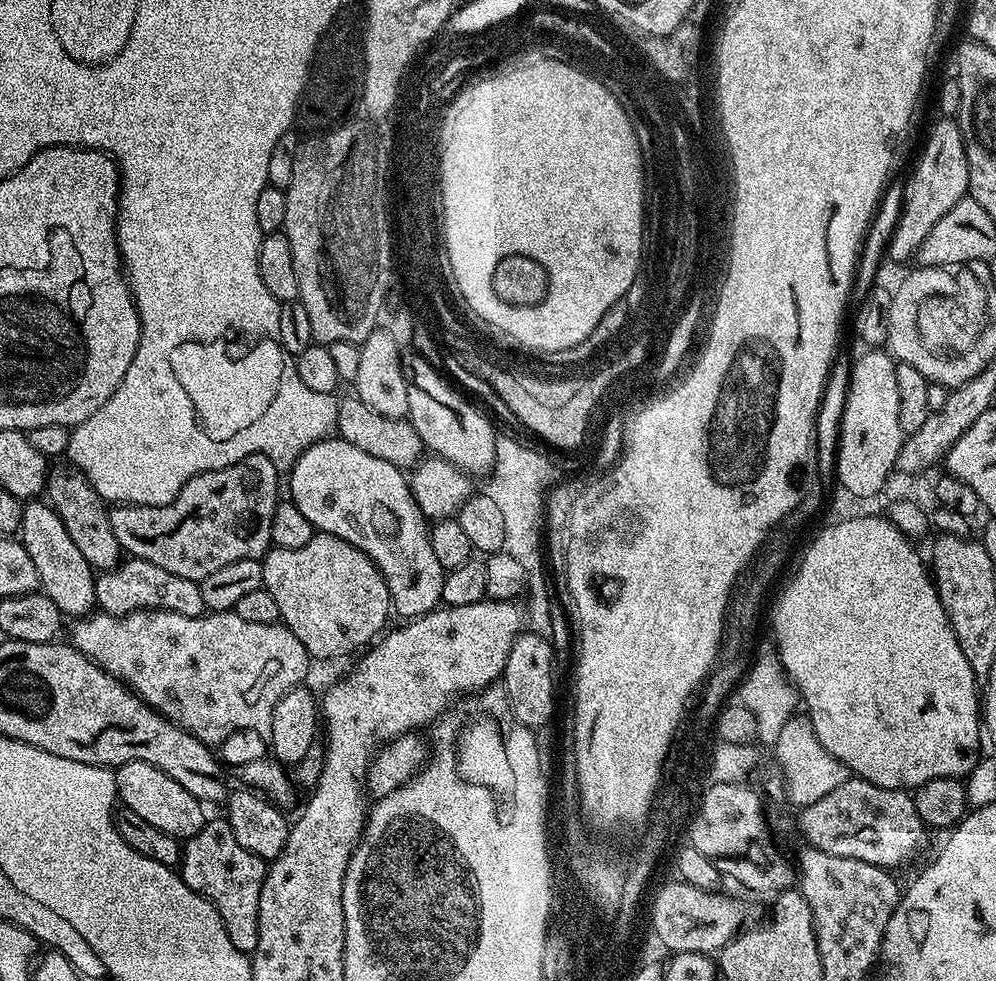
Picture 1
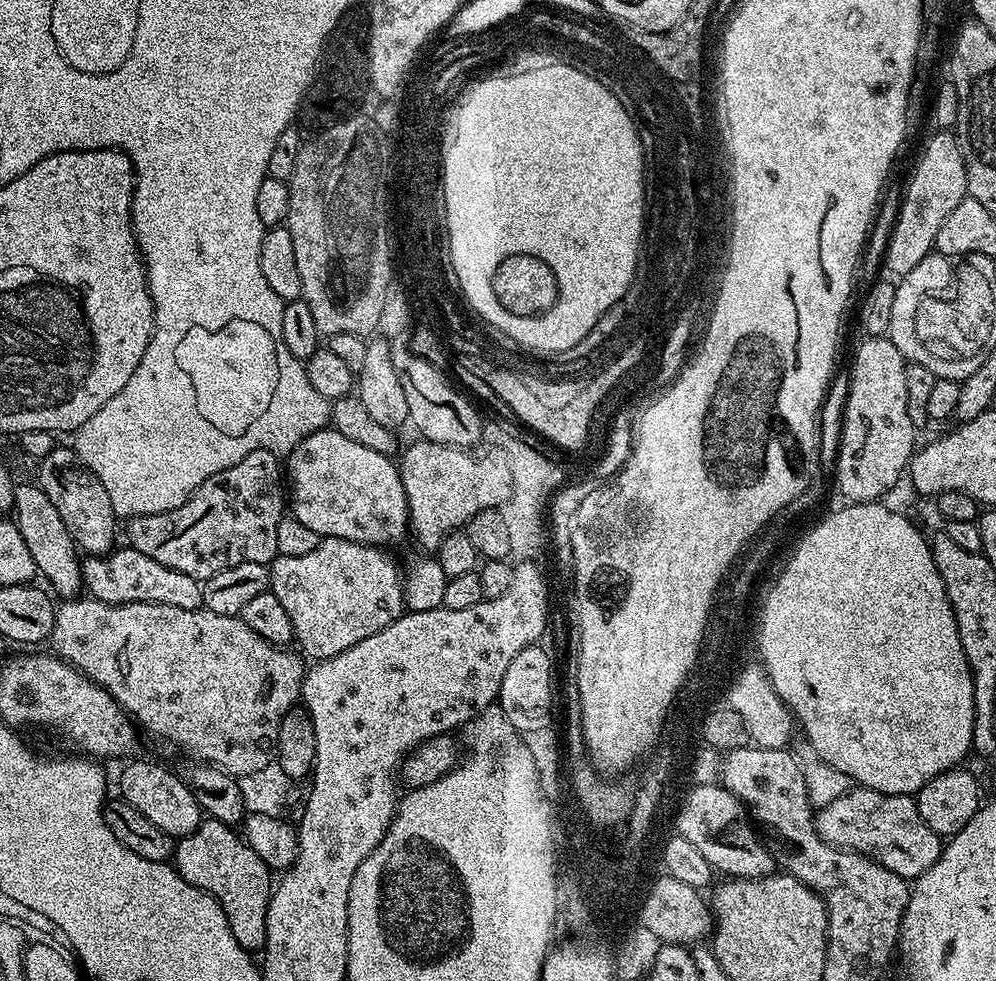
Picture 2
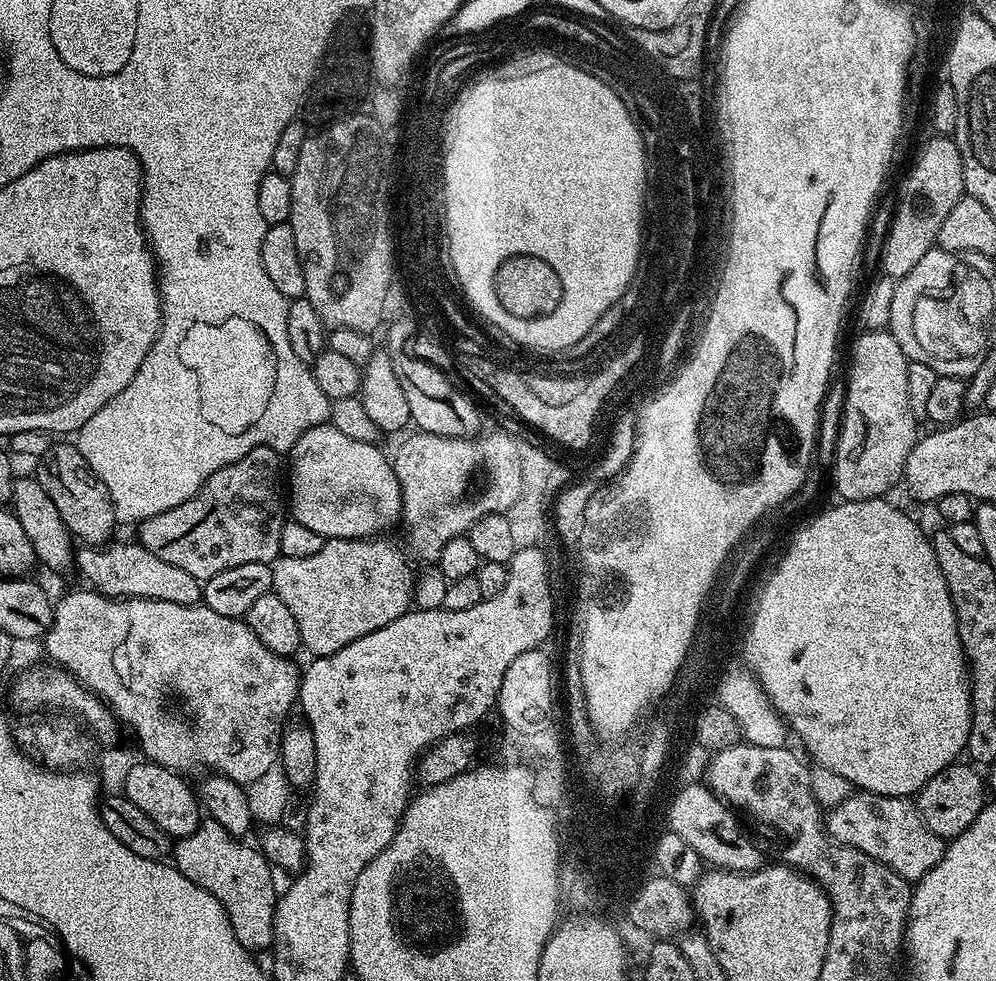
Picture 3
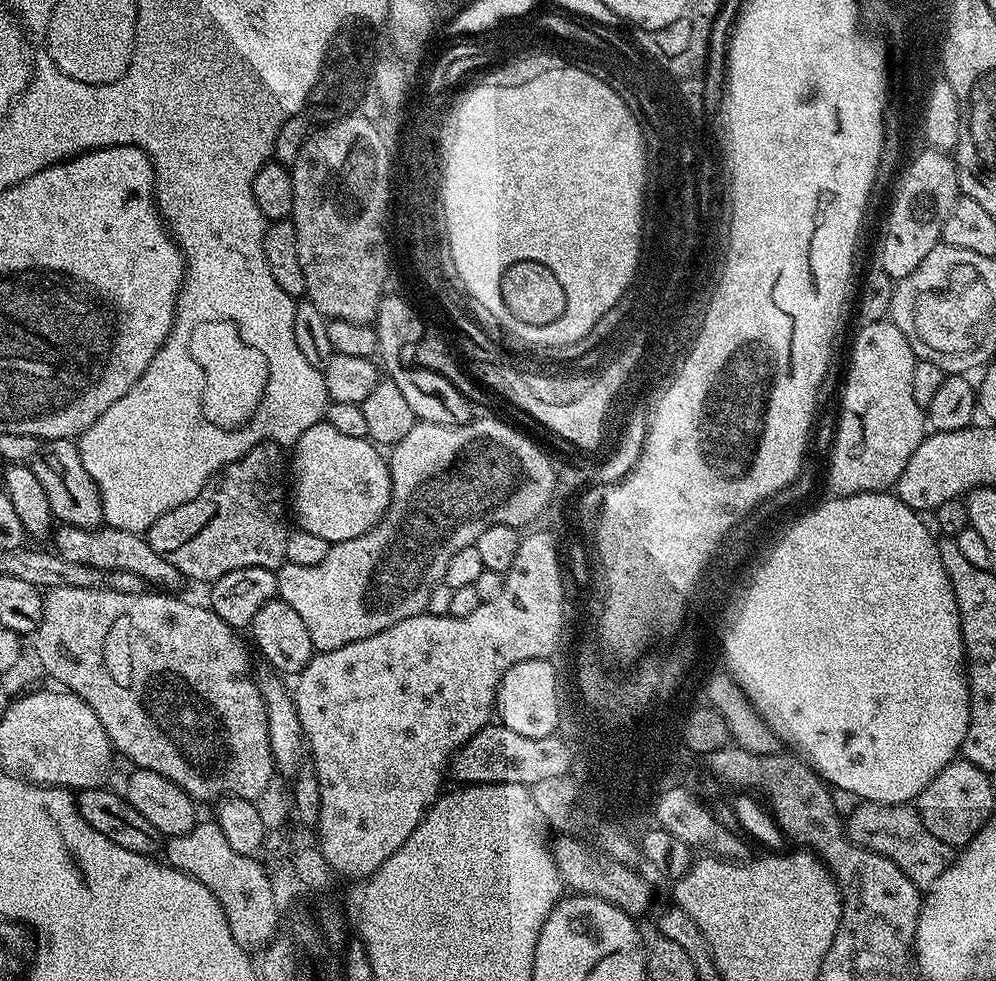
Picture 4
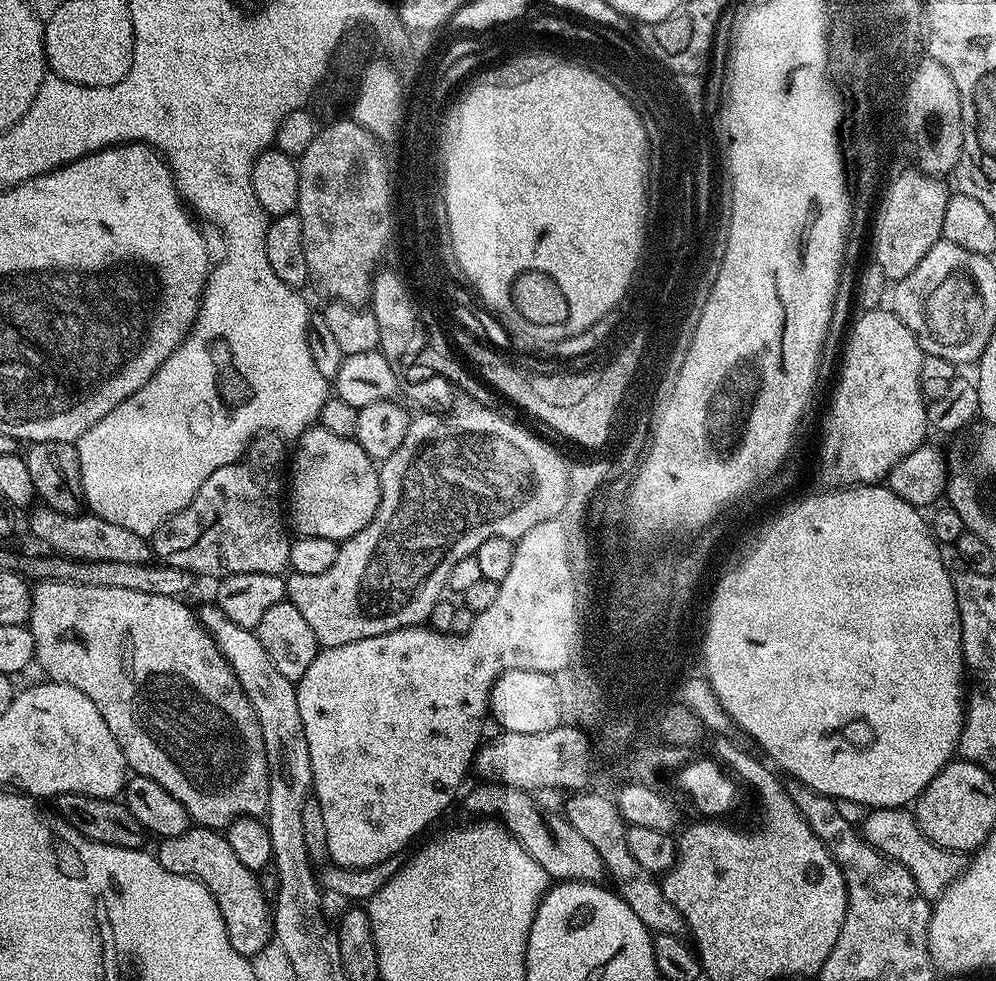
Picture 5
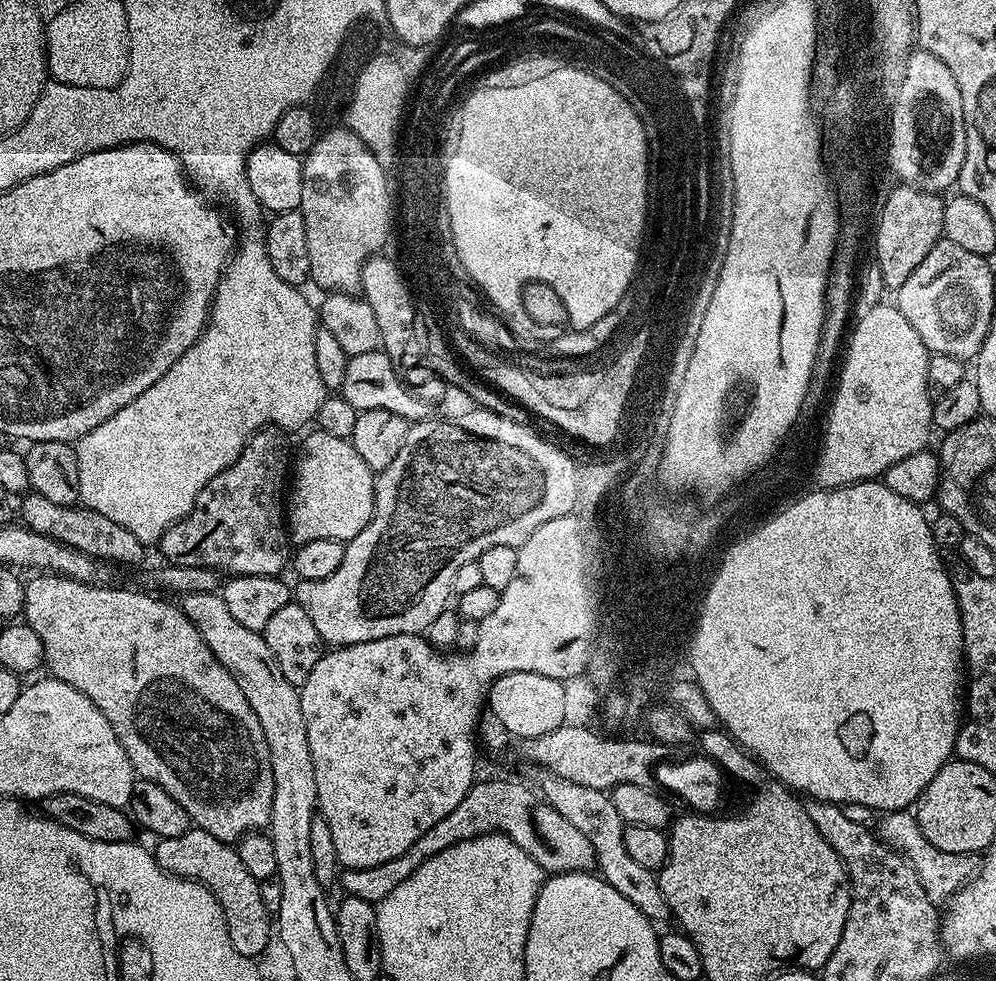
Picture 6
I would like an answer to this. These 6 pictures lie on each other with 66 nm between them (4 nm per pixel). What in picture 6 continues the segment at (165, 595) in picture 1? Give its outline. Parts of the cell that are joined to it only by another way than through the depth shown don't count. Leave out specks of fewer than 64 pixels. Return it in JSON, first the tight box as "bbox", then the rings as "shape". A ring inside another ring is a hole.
{"bbox":[18,491,146,564],"shape":[[[29,491],[21,500],[24,501],[21,504],[19,501],[18,516],[21,516],[23,527],[66,546],[74,546],[74,550],[82,550],[82,554],[95,556],[101,562],[113,560],[116,564],[136,564],[146,552],[146,545],[134,538],[126,526],[118,526],[118,522],[110,522],[110,518],[94,510],[74,504],[58,506],[58,502],[50,502],[50,498],[42,498],[42,494],[34,491]]]}

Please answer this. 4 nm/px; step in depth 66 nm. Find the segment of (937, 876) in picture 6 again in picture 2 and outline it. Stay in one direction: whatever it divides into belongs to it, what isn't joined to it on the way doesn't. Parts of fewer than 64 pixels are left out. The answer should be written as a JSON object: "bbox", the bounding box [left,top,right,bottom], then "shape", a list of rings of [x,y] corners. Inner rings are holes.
{"bbox":[815,786,941,882],"shape":[[[853,786],[842,798],[819,809],[815,817],[816,832],[827,844],[861,852],[909,882],[930,870],[940,857],[941,837],[922,822],[912,796],[887,796],[878,790]]]}

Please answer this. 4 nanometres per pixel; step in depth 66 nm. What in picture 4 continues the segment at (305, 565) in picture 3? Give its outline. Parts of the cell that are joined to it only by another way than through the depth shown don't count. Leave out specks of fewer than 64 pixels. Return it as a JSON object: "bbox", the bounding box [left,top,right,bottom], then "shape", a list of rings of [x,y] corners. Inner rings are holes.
{"bbox":[276,418,554,652],"shape":[[[479,418],[471,423],[472,432],[464,436],[468,460],[464,460],[460,472],[444,476],[440,484],[420,484],[420,488],[416,488],[408,468],[390,468],[392,501],[386,514],[370,531],[331,545],[318,566],[294,566],[287,562],[280,565],[276,572],[279,599],[286,601],[301,616],[306,630],[310,630],[310,642],[316,652],[338,650],[350,642],[370,638],[406,618],[421,615],[428,607],[432,589],[443,581],[446,566],[450,566],[450,558],[454,558],[458,550],[475,544],[482,530],[501,524],[503,520],[518,522],[523,516],[539,511],[542,502],[548,501],[548,488],[553,488],[554,482],[548,479],[547,464],[542,460],[549,453],[530,437],[520,436],[521,429],[511,423]],[[504,448],[520,448],[520,468],[508,464],[508,452],[504,452]],[[420,532],[424,532],[424,556],[420,556]]]}

